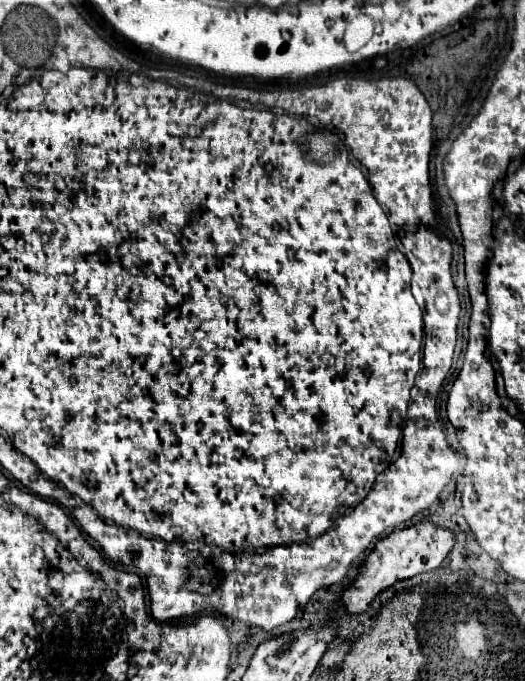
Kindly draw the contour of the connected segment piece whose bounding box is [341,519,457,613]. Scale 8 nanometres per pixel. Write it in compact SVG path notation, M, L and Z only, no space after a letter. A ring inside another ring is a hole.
M423 519L411 527L405 527L405 529L395 529L389 537L381 539L375 545L373 553L367 557L367 563L359 569L357 579L343 591L341 599L347 607L347 611L349 613L363 613L367 609L367 605L373 601L373 597L379 591L391 587L395 581L409 579L419 573L437 569L455 545L457 545L457 539L455 539L453 529L439 527L427 519Z

